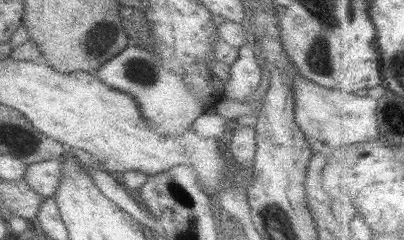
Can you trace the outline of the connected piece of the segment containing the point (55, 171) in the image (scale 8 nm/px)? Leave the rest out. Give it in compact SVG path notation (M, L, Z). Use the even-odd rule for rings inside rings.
M56 159L28 164L22 175L25 184L42 197L52 197L61 182L61 163Z

